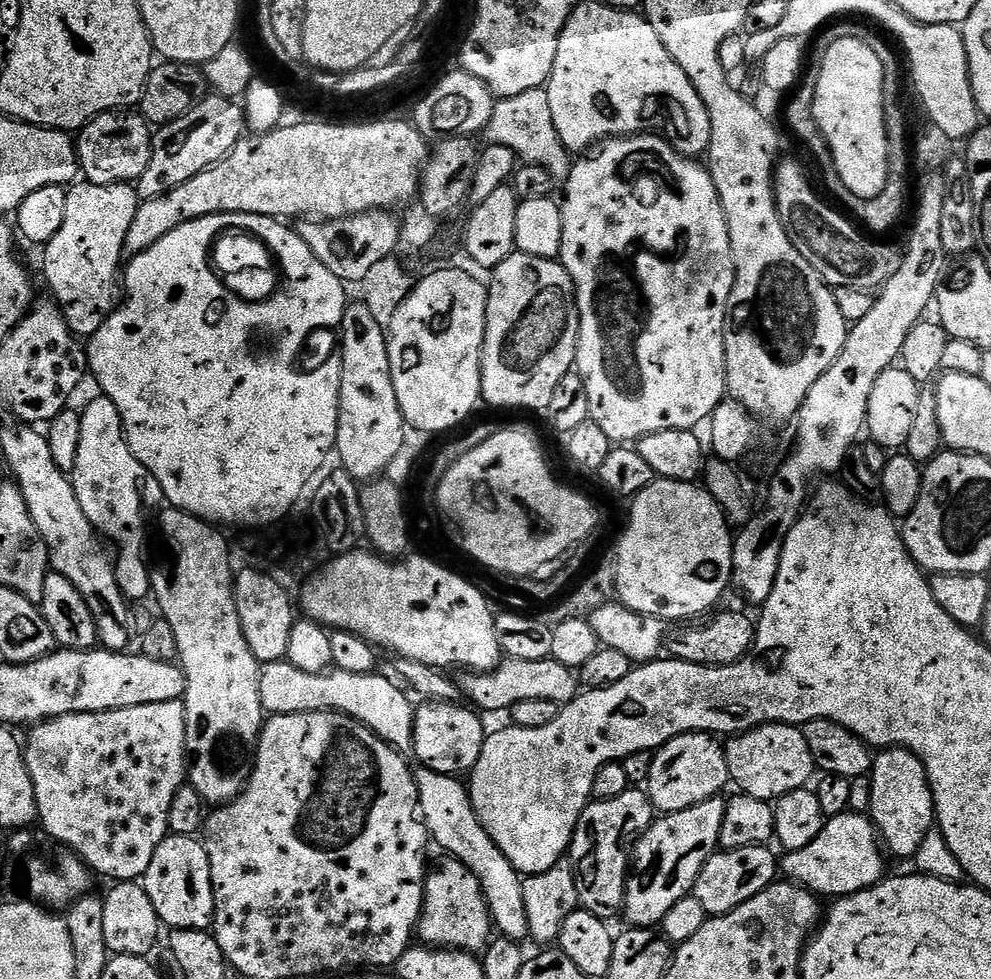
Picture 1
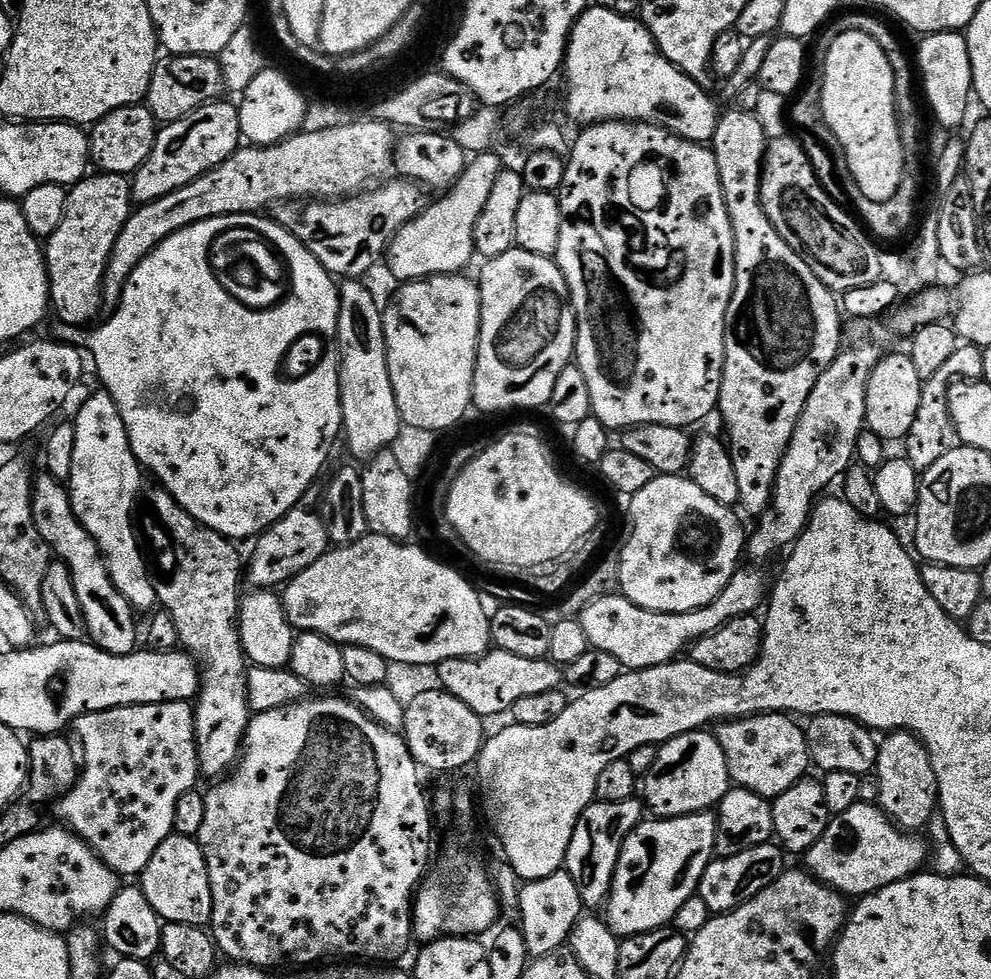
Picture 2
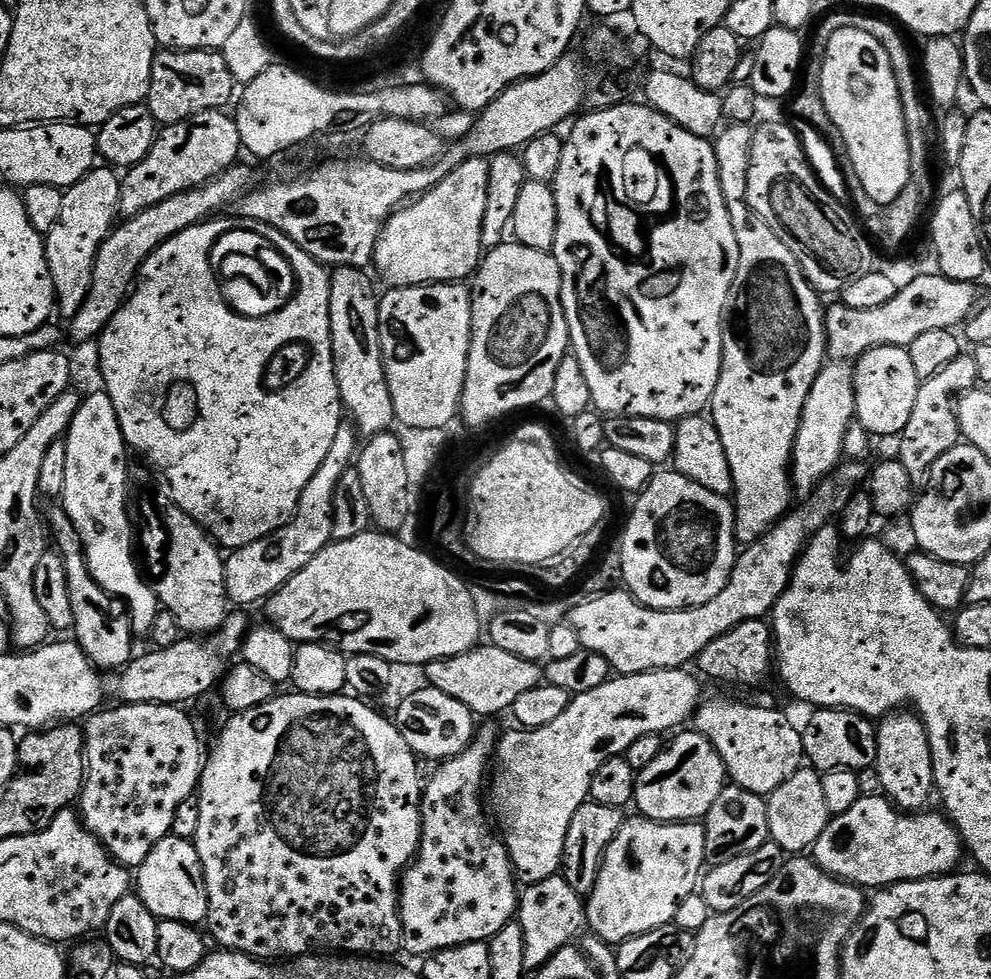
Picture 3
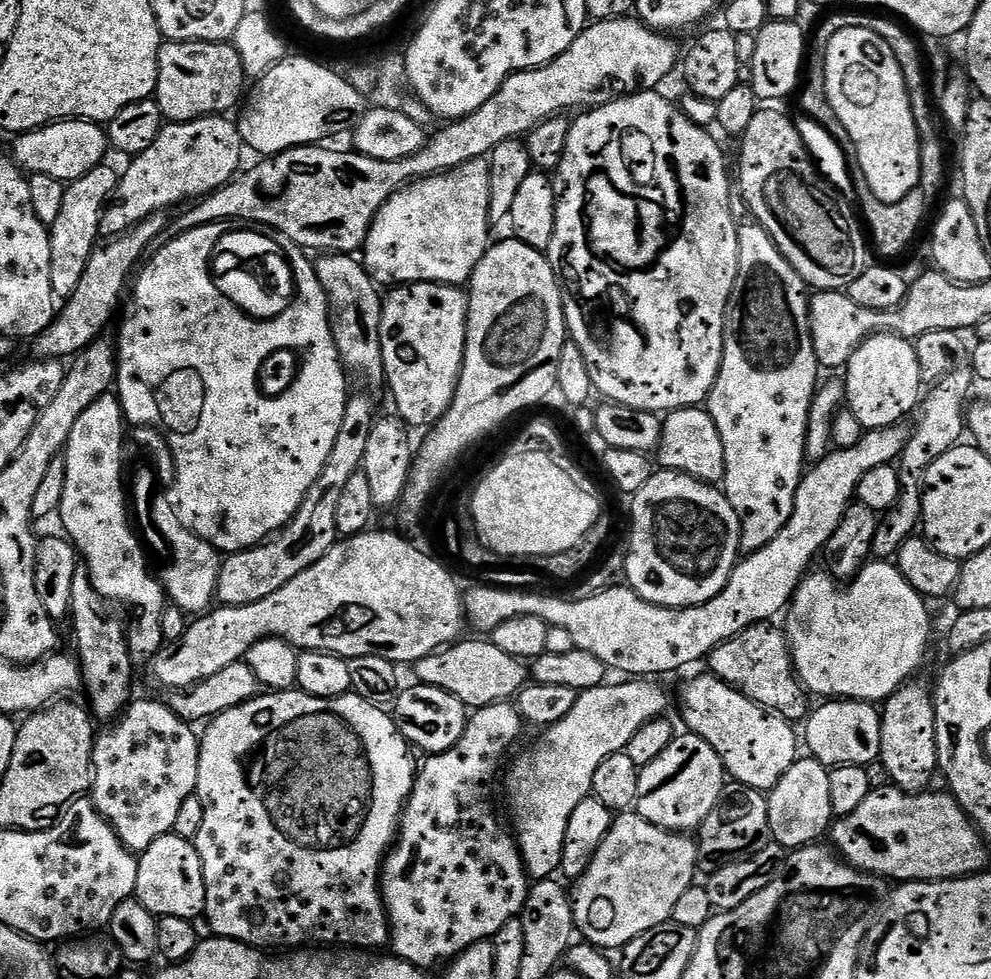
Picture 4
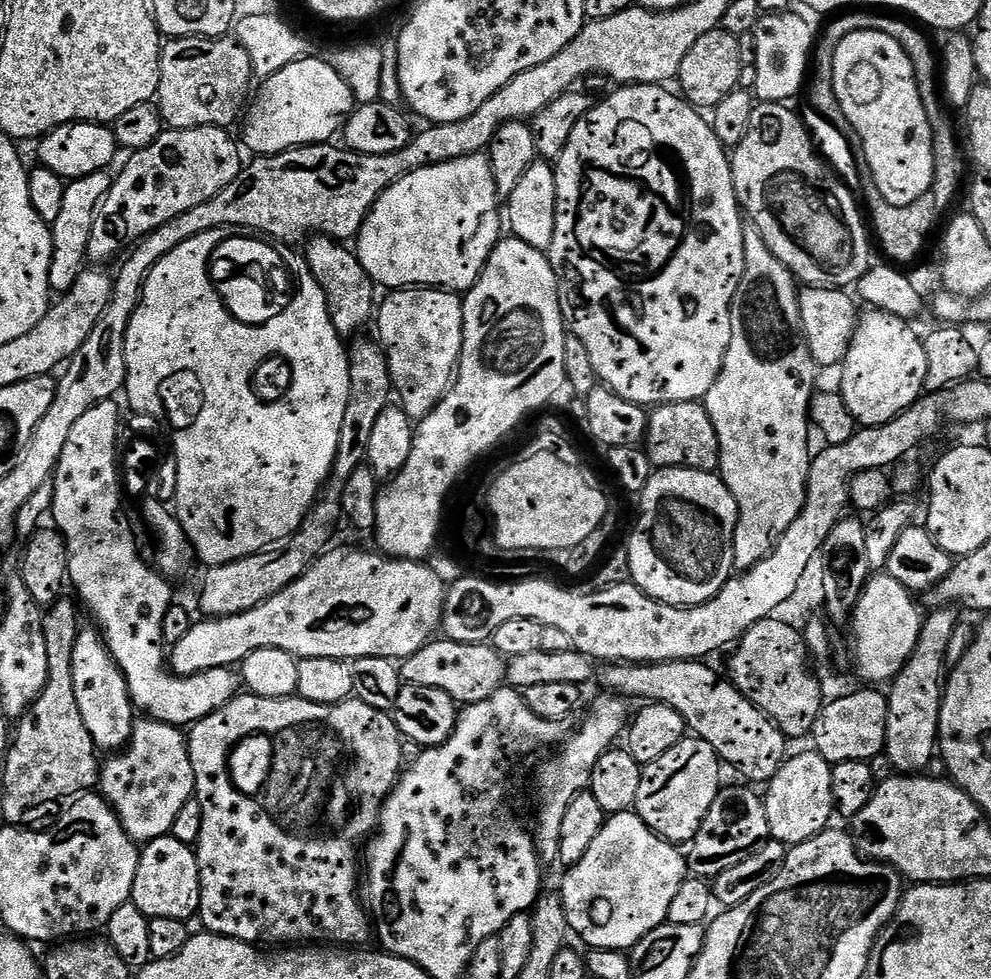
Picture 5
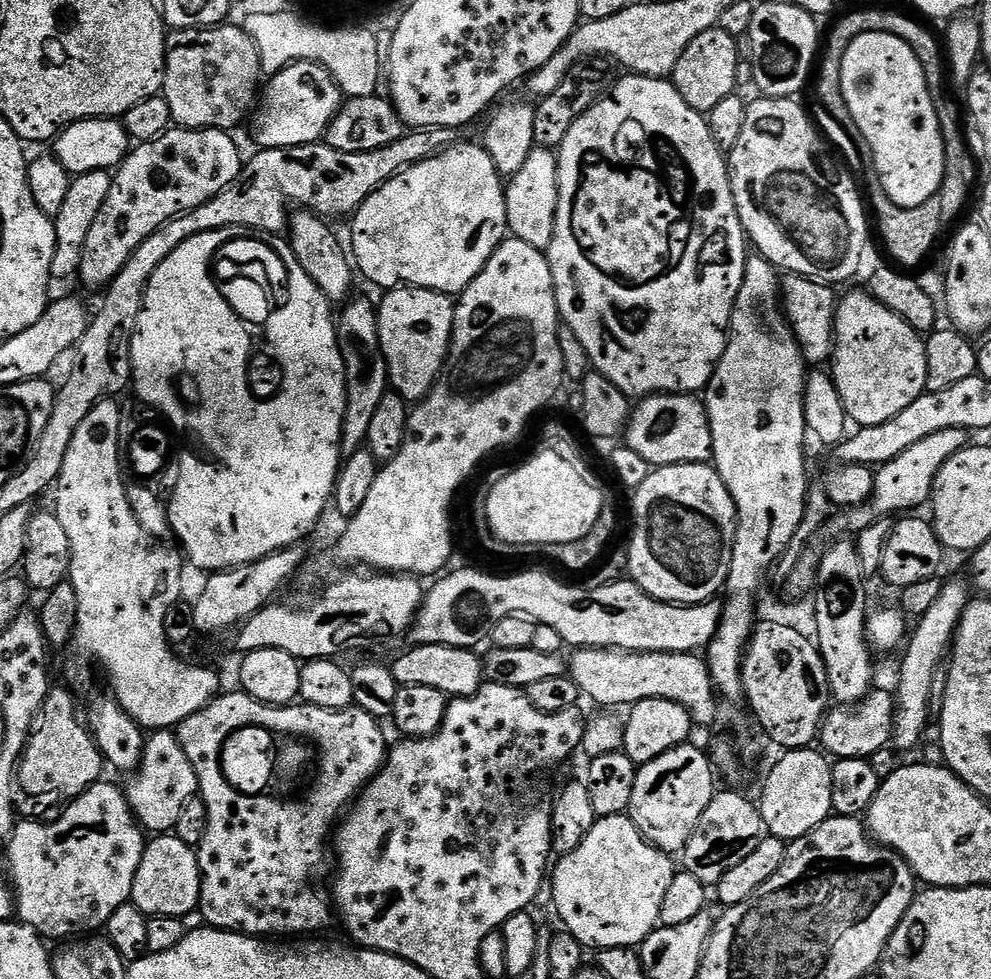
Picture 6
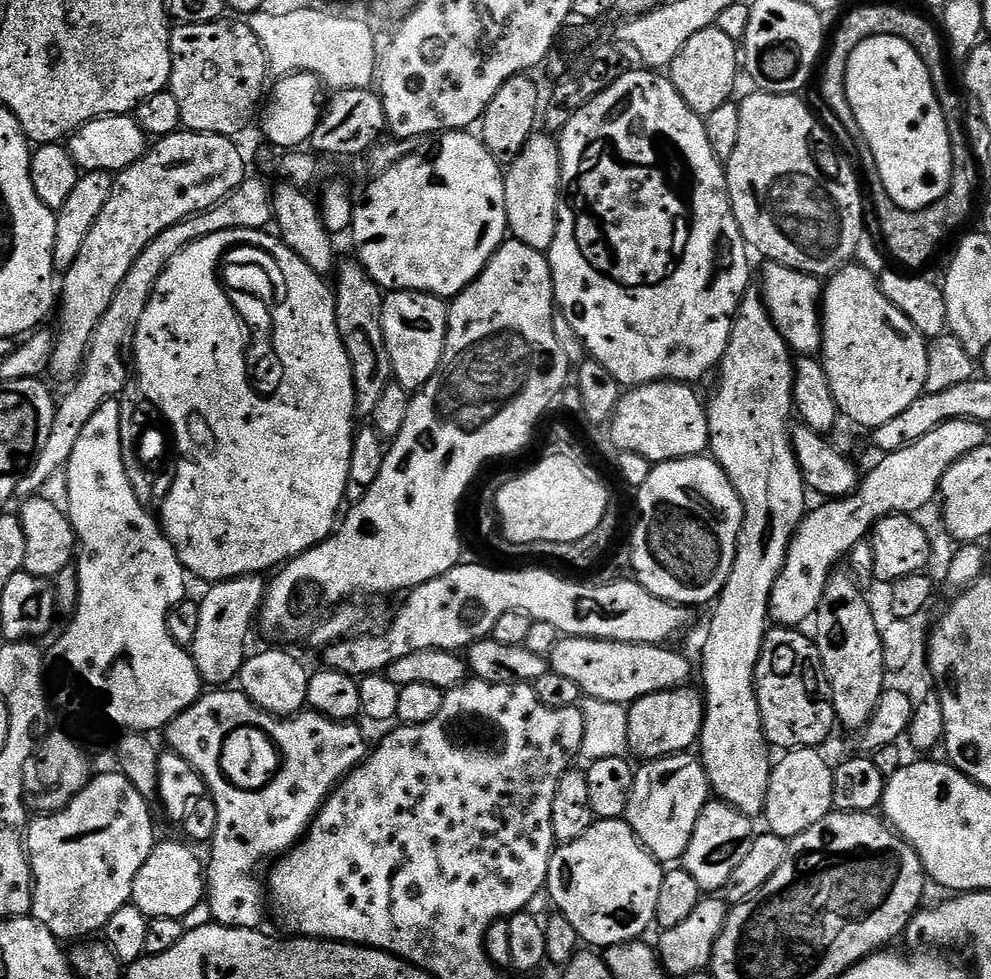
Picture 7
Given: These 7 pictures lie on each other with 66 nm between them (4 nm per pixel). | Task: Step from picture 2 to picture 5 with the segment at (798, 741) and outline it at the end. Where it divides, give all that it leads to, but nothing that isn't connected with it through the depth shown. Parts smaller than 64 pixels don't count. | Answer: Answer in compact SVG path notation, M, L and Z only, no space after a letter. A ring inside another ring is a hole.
M675 660L661 664L617 663L608 672L608 684L621 698L641 696L641 701L665 704L682 714L689 733L710 742L725 765L737 768L756 786L767 785L789 755L789 741L766 713L751 704L731 679L719 676L708 662Z

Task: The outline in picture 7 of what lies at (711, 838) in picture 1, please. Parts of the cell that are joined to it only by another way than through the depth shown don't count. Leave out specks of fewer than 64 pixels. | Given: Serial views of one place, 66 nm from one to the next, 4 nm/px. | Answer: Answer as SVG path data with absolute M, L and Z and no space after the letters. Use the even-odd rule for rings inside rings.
M627 819L596 820L582 838L561 844L555 849L548 867L546 896L556 903L555 911L574 926L585 945L596 950L607 950L613 944L625 944L641 939L648 927L653 927L658 910L658 894L662 891L665 869L660 861L640 845L640 839L628 825Z

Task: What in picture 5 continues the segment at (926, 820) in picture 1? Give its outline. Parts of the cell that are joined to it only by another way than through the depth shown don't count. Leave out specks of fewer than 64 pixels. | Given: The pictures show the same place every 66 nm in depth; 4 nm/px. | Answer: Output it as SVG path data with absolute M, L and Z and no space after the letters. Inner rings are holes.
M945 606L929 611L923 617L920 626L920 637L906 662L906 666L891 680L887 689L888 713L886 714L886 742L884 752L890 758L893 769L900 774L920 774L932 759L938 756L938 741L940 738L940 701L942 699L941 671L946 658L946 650L949 648L950 636L958 623L951 607Z

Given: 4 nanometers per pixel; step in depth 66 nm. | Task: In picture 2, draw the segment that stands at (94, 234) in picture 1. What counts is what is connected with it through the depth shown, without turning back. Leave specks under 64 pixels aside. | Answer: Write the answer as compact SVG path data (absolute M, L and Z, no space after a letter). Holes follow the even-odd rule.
M92 174L71 185L62 226L46 240L50 304L55 319L77 326L91 325L92 311L102 300L108 255L133 211L132 185L128 176Z

